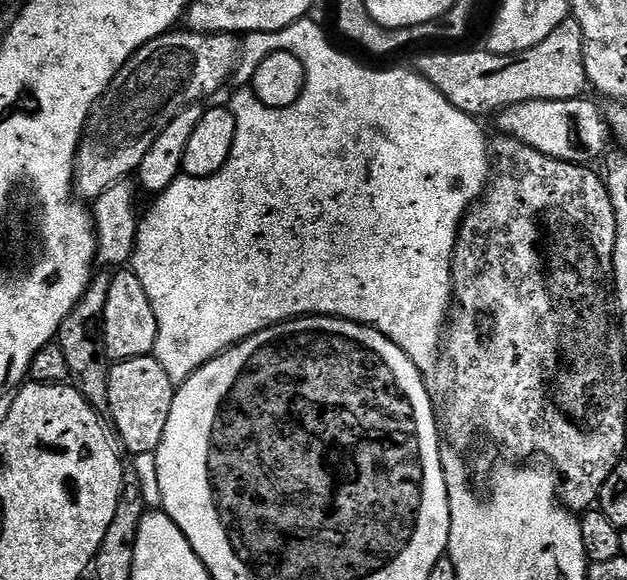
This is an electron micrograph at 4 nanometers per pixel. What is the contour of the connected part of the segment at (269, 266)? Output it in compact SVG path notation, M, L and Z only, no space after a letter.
M317 24L304 25L305 32L309 35L309 40L305 40L301 44L301 48L296 49L298 58L303 62L305 67L305 85L303 86L303 94L295 103L286 108L268 108L263 102L259 102L259 98L251 90L245 92L237 92L231 101L231 107L235 114L235 142L231 146L231 154L227 158L227 162L223 166L223 170L219 170L215 174L211 174L207 178L195 178L194 176L180 175L175 182L171 182L171 186L167 186L165 192L160 193L156 197L157 200L149 208L149 213L142 215L139 220L137 241L134 244L133 257L131 259L131 271L139 278L139 282L143 282L143 290L147 290L147 298L151 298L151 306L155 310L155 318L157 319L157 341L152 350L152 355L157 357L157 361L163 366L163 370L167 370L167 378L171 378L175 382L183 382L197 368L202 368L208 360L213 360L216 356L227 351L228 348L238 344L240 340L246 340L247 337L253 336L257 332L267 330L271 326L283 323L284 320L296 320L298 316L335 316L339 320L352 320L355 324L363 324L367 328L373 328L377 332L381 332L391 342L395 342L395 346L399 346L404 350L411 362L415 362L415 366L423 374L429 374L436 364L439 364L439 353L443 348L443 337L447 331L447 321L453 303L453 251L455 250L455 242L457 241L457 230L461 226L461 220L465 217L469 207L479 200L485 192L485 186L491 179L491 144L487 139L485 141L485 132L480 128L478 121L474 117L464 115L456 106L447 98L443 98L443 94L435 87L431 81L426 80L420 72L405 68L368 68L365 64L360 64L357 60L352 60L349 56L344 56L339 49L333 48L331 41L325 37L325 32Z

